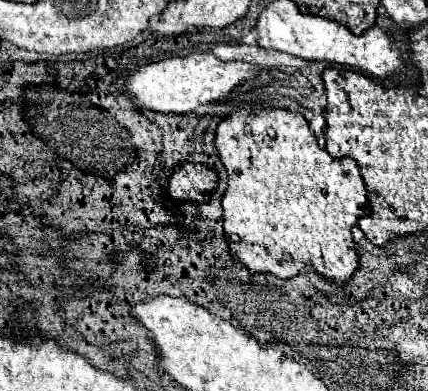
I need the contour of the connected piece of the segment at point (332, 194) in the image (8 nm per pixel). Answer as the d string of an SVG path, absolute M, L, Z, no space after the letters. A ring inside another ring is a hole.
M262 109L260 115L256 115L256 129L250 129L250 135L246 135L246 123L242 117L226 117L216 131L216 149L228 171L228 189L222 207L230 253L240 259L250 273L272 273L278 279L292 279L306 265L312 265L312 269L324 279L346 287L354 271L360 267L352 227L360 217L370 215L366 187L358 173L358 165L350 157L332 159L326 149L318 147L308 121L300 113L286 109ZM268 127L278 133L274 141L266 135Z

